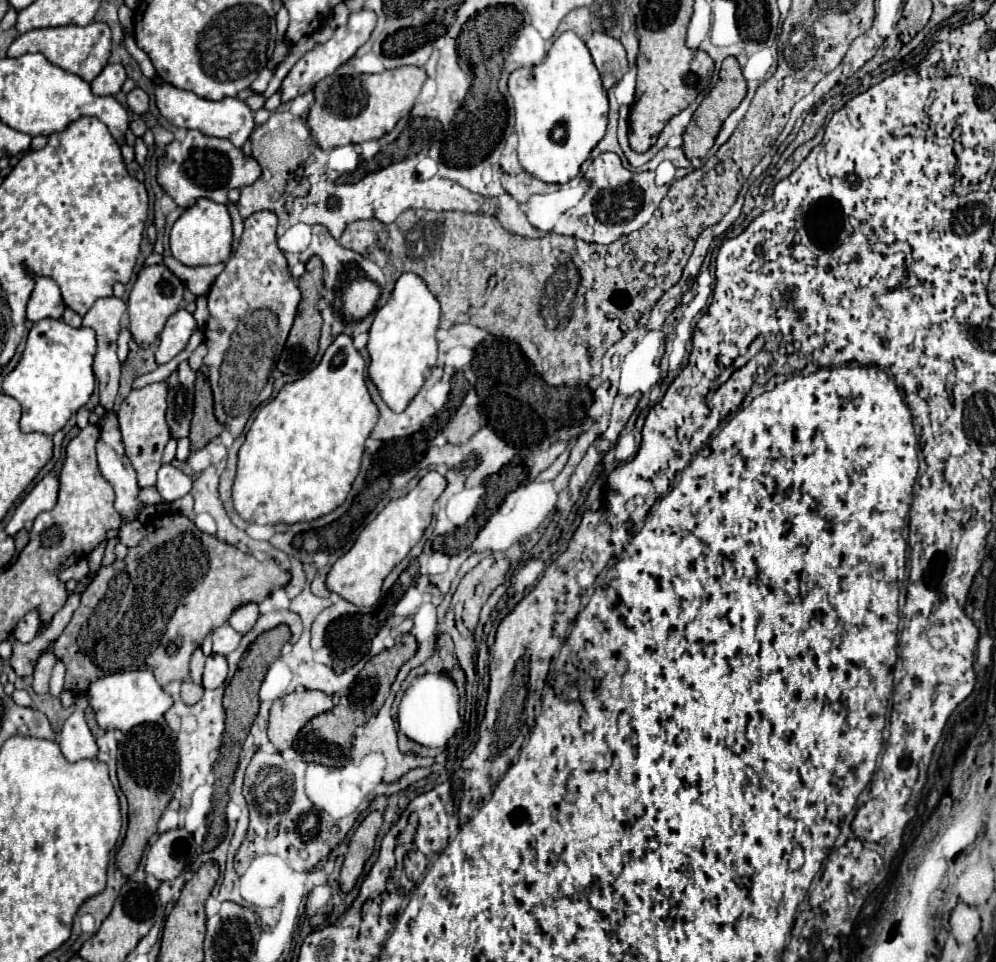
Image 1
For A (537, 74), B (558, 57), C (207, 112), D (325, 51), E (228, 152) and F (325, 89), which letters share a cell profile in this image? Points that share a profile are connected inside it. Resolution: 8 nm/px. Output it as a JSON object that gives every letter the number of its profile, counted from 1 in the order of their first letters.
{"A":1,"B":1,"C":2,"D":3,"E":4,"F":5}

